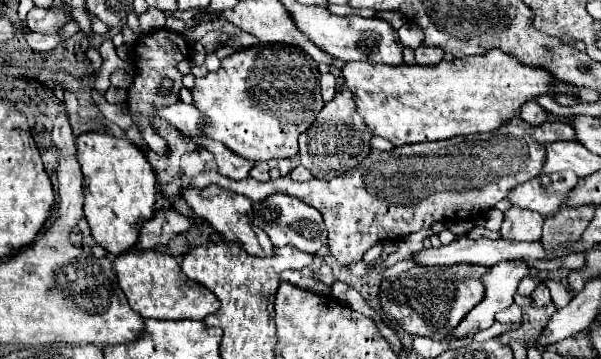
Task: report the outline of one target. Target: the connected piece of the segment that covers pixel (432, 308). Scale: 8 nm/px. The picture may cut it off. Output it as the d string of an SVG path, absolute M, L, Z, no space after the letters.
M453 264L443 268L423 268L415 266L403 272L403 278L395 282L383 282L379 290L379 300L383 312L393 318L399 326L403 326L409 334L429 336L433 340L445 340L445 336L459 326L459 322L467 316L475 304L483 300L485 286L483 276L489 272L487 266L479 264Z

